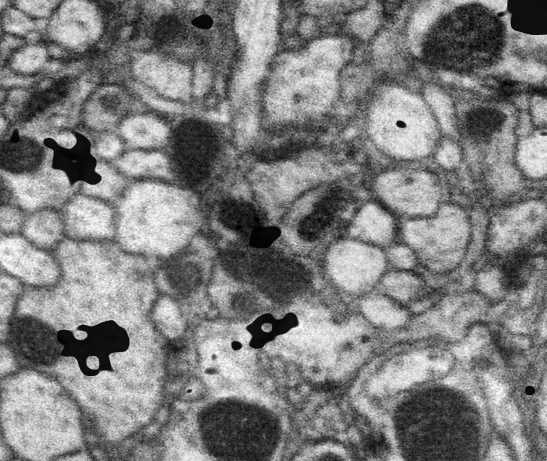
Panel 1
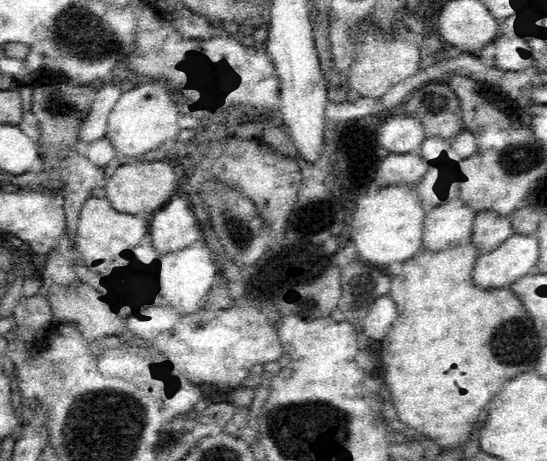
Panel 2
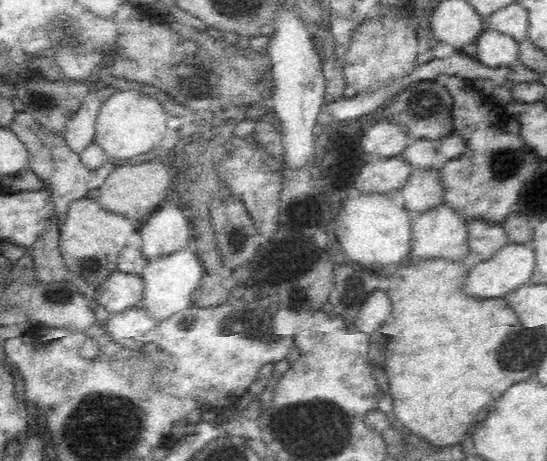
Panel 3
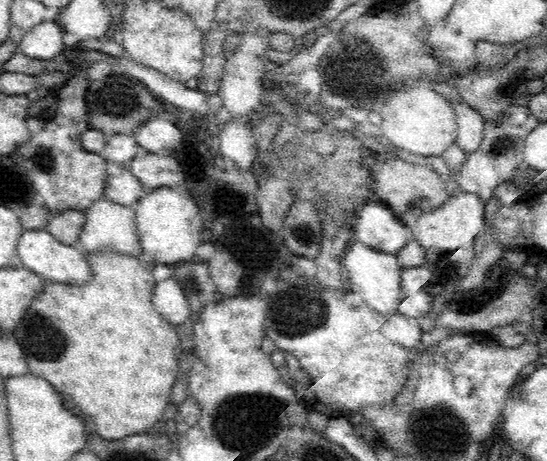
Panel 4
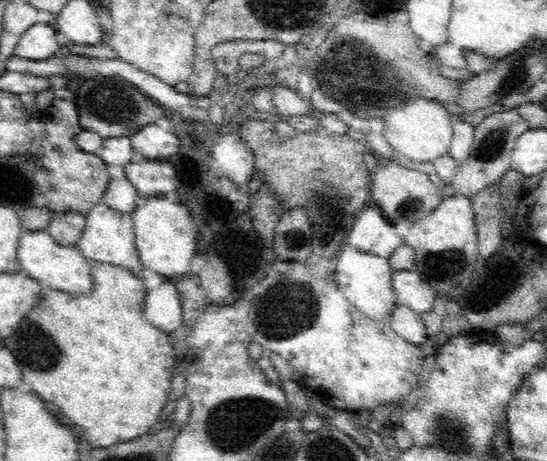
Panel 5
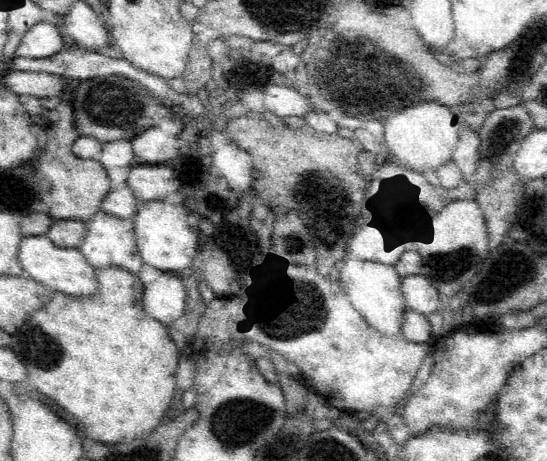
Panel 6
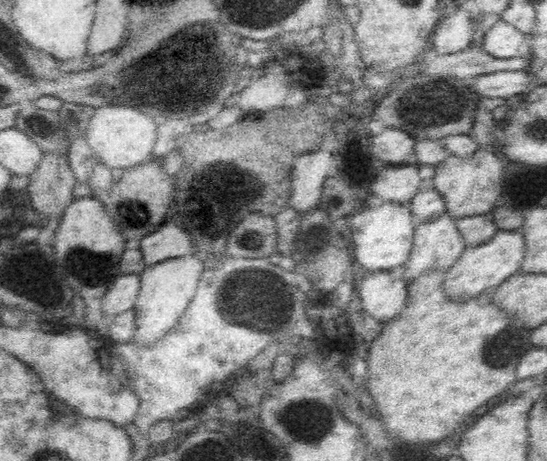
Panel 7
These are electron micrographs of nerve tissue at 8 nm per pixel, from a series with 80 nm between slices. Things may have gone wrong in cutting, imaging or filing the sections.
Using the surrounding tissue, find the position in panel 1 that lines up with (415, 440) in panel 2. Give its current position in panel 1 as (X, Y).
(144, 438)

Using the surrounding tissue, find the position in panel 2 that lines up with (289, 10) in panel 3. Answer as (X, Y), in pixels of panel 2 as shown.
(291, 6)

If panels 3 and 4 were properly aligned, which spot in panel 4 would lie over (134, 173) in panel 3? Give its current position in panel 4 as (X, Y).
(412, 168)

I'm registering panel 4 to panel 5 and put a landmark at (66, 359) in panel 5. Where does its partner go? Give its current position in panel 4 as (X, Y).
(74, 350)

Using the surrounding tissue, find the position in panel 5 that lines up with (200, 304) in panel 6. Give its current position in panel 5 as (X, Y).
(198, 310)

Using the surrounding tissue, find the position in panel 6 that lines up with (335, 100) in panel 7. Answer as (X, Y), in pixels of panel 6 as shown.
(209, 101)

